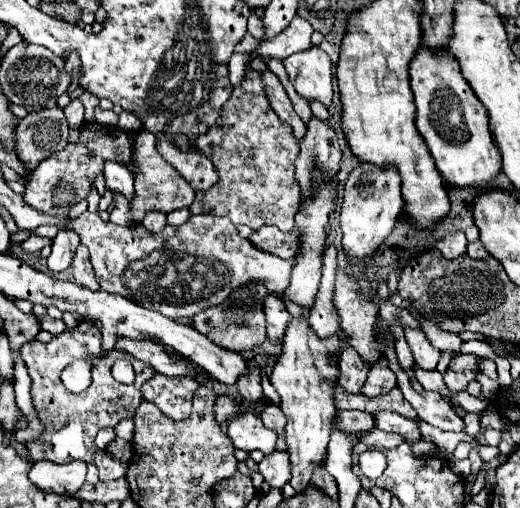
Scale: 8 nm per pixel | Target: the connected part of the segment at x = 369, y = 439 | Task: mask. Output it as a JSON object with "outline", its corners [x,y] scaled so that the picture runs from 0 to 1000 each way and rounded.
{"outline":[[[725,843],[710,846],[698,854],[694,870],[706,878],[706,882],[729,882],[729,886],[740,886],[740,882],[760,882],[767,874],[775,874],[779,866],[763,854],[744,854],[744,850],[733,850]]]}

